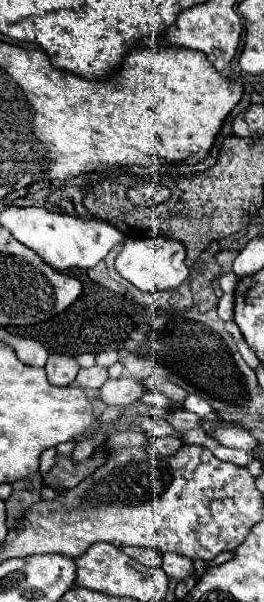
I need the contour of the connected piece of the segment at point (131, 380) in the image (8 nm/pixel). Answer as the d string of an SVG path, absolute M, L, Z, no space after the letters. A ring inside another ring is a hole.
M120 377L120 379L108 379L100 387L100 397L108 405L130 405L136 399L140 399L146 393L144 379L136 377Z

